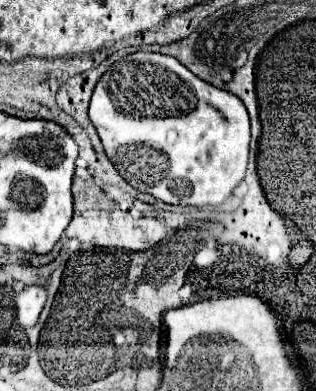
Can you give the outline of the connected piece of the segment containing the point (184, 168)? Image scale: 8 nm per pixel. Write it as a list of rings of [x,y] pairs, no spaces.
[[[139,50],[117,60],[93,90],[89,120],[97,128],[103,148],[119,174],[139,192],[147,192],[167,204],[221,204],[245,176],[251,142],[245,104],[231,92],[203,82],[173,56]]]

